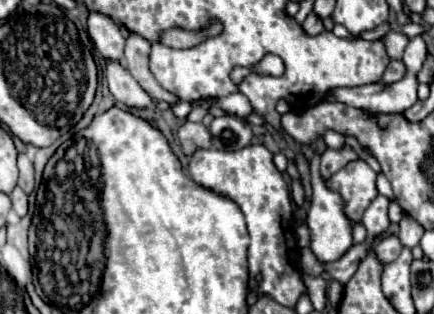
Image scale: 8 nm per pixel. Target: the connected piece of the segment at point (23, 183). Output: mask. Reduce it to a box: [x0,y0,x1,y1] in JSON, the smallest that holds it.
[17,154,35,194]

